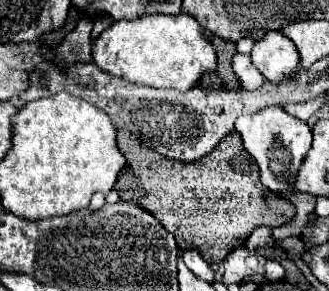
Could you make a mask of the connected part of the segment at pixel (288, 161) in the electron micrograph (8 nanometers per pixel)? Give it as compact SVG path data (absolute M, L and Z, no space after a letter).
M267 106L261 112L239 116L235 120L235 130L241 134L245 150L259 164L263 186L273 192L293 192L295 174L311 148L309 124L287 114L281 106Z

